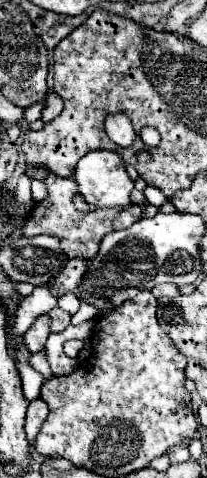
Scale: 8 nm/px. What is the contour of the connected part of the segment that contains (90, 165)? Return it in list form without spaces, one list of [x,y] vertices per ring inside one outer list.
[[[108,150],[88,152],[76,164],[76,172],[72,174],[72,178],[76,180],[84,200],[96,208],[124,208],[130,204],[130,192],[134,188],[134,182],[130,180],[124,162],[116,152],[108,152]]]

